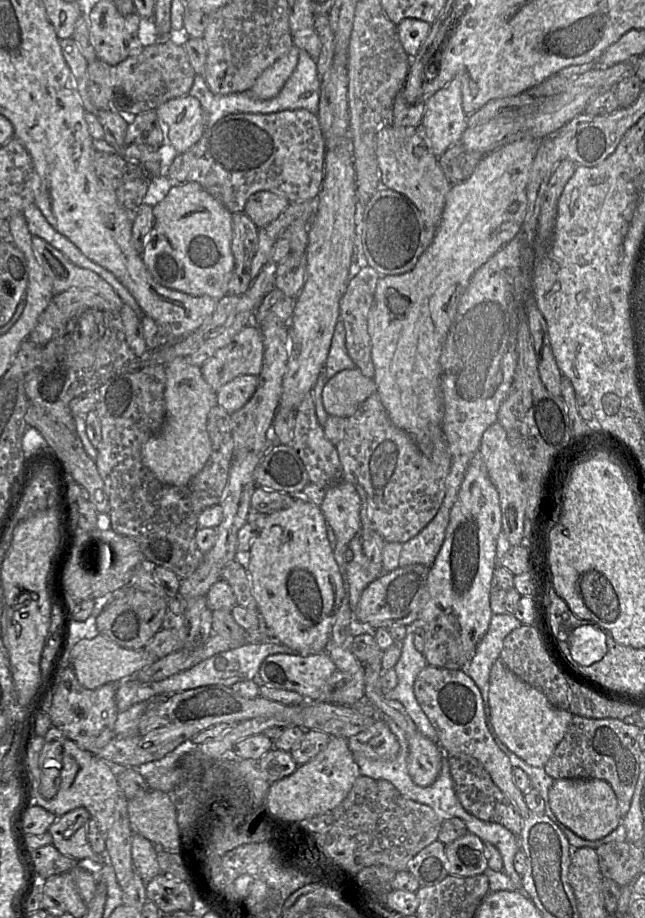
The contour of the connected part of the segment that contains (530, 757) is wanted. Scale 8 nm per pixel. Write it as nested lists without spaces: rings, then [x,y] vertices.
[[[499,657],[489,678],[489,722],[499,739],[519,758],[544,767],[564,738],[573,714],[552,705],[543,693],[510,671]]]

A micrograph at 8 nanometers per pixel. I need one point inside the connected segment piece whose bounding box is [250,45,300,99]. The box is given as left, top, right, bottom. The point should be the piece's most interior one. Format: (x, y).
(271, 81)

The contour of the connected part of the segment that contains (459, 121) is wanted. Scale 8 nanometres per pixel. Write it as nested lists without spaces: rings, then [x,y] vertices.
[[[457,77],[425,99],[422,134],[437,158],[450,146],[460,142],[462,134],[468,126],[467,117],[468,115],[462,109],[461,81]]]

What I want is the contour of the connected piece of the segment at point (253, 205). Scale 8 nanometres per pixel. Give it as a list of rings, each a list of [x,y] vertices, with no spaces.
[[[260,190],[249,196],[243,212],[259,228],[276,219],[289,203],[284,196],[268,190]]]

